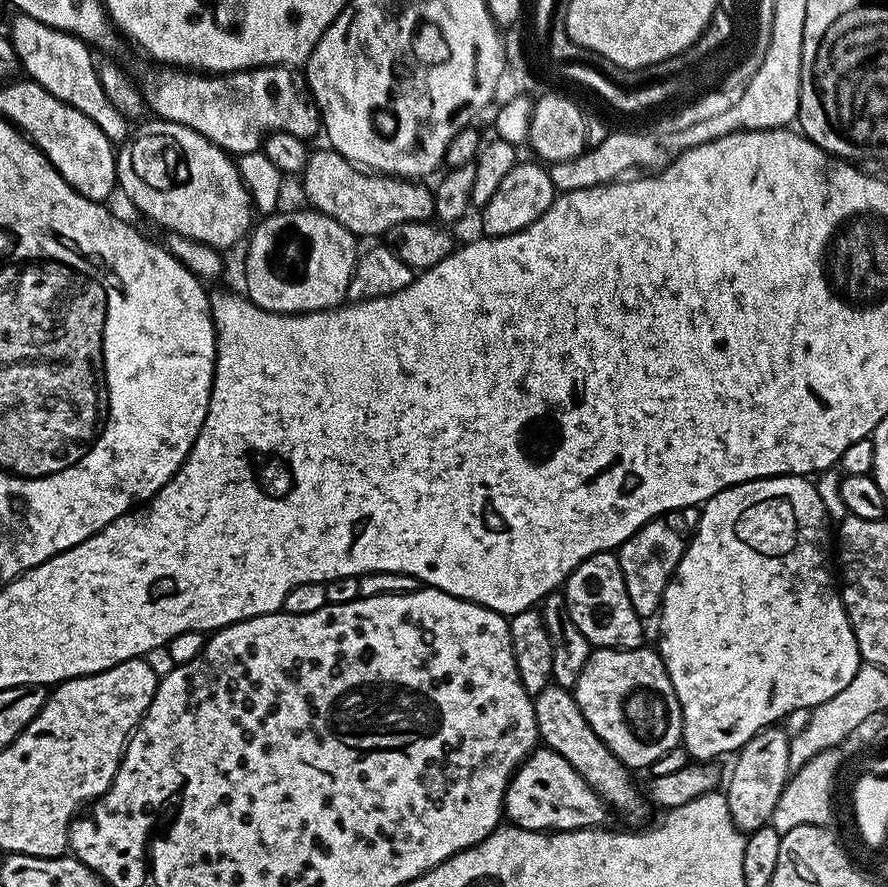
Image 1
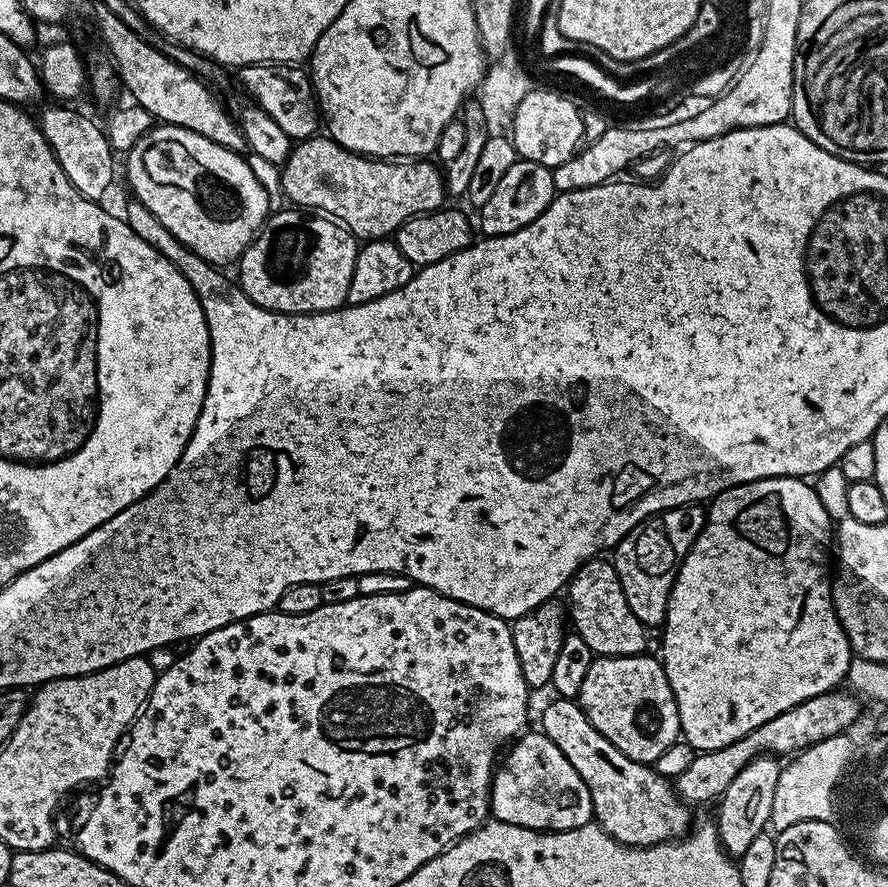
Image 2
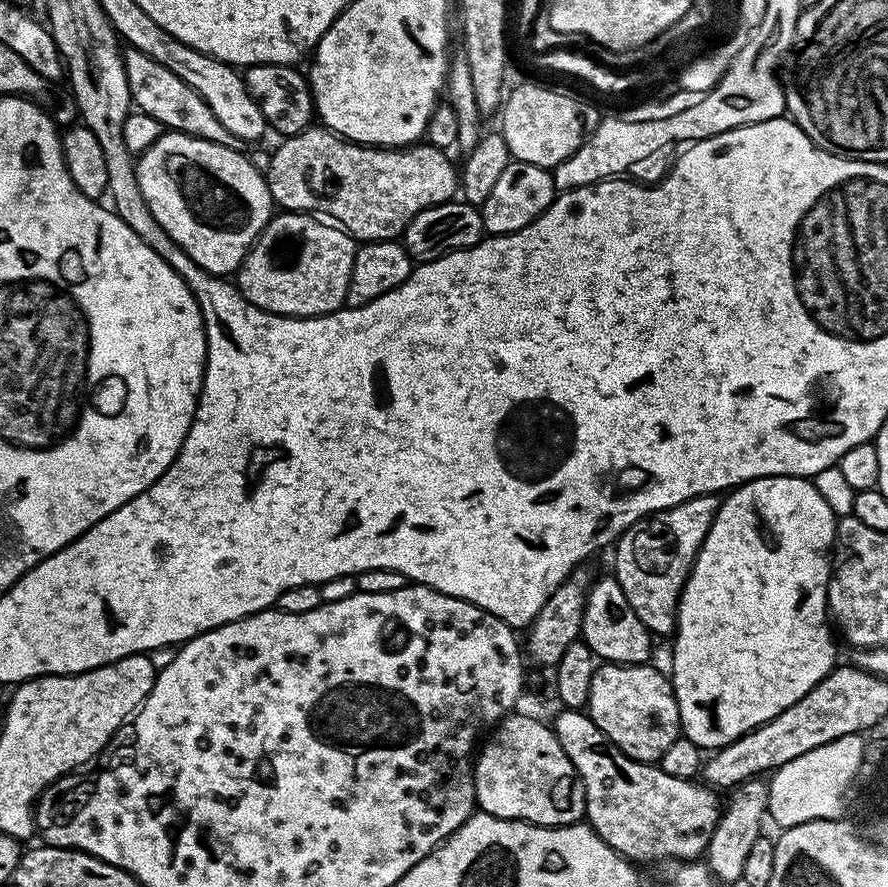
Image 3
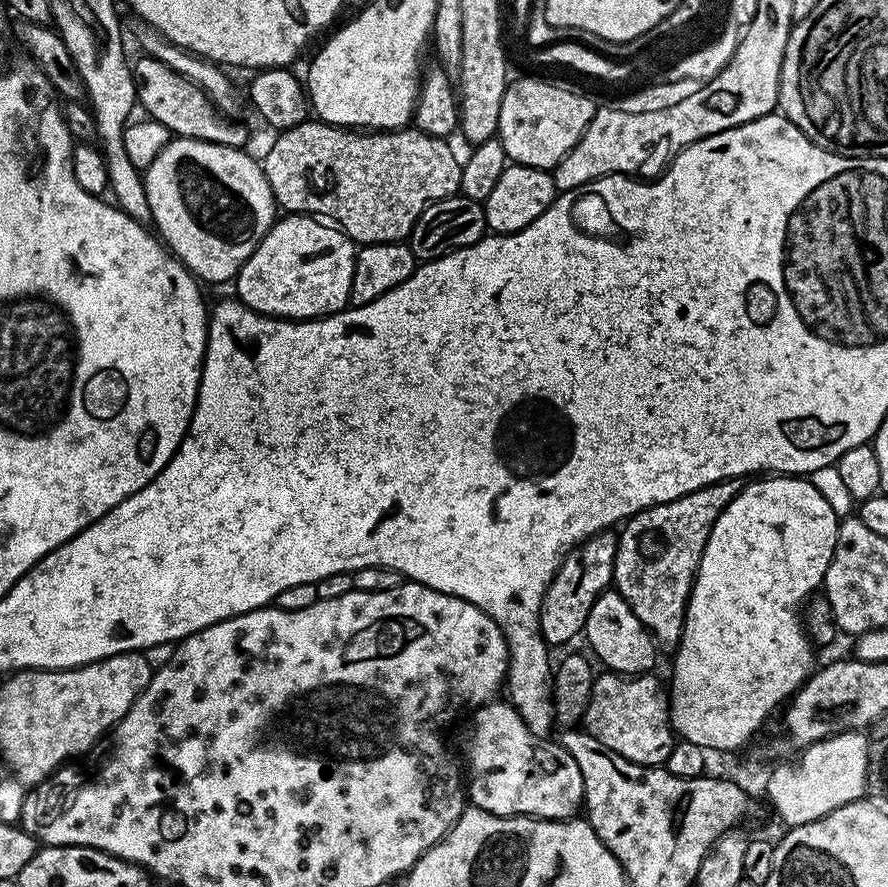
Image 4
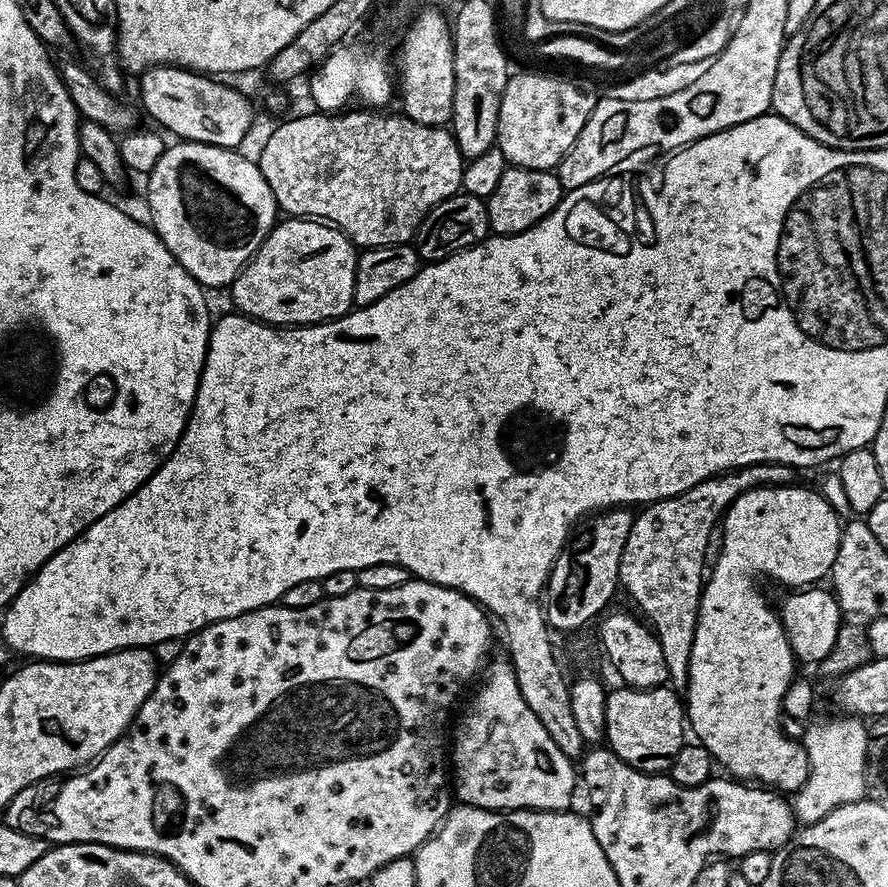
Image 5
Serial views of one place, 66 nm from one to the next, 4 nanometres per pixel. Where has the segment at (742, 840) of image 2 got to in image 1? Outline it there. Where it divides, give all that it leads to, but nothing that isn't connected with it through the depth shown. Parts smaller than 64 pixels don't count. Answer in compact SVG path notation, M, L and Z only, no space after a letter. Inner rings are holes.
M780 726L763 728L735 753L736 765L732 777L726 780L726 795L730 806L730 818L741 832L747 834L765 827L771 821L778 806L778 798L788 784L792 763L790 762L790 736Z

